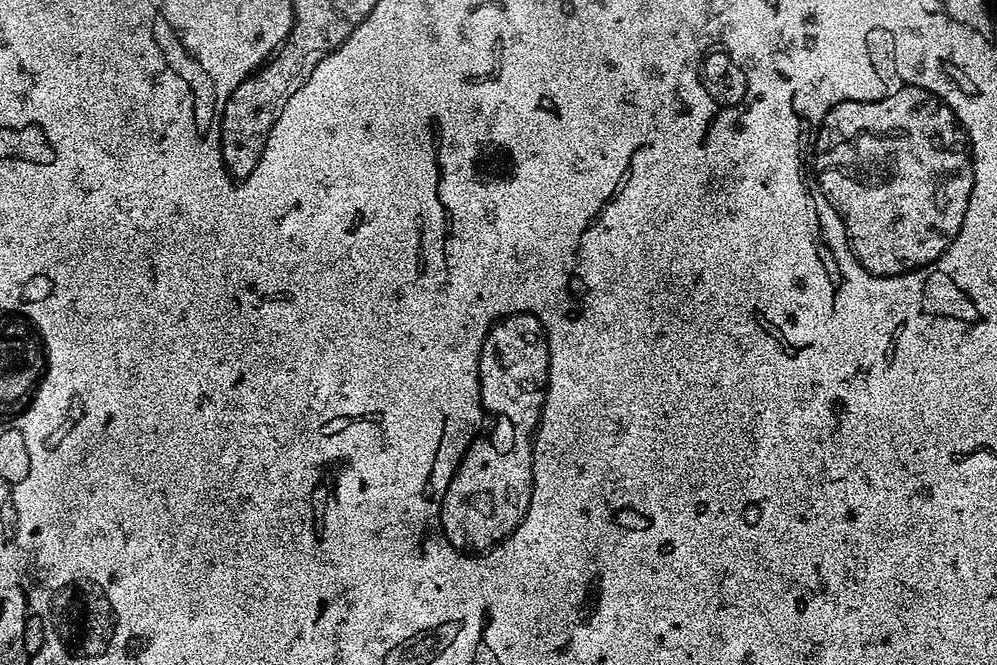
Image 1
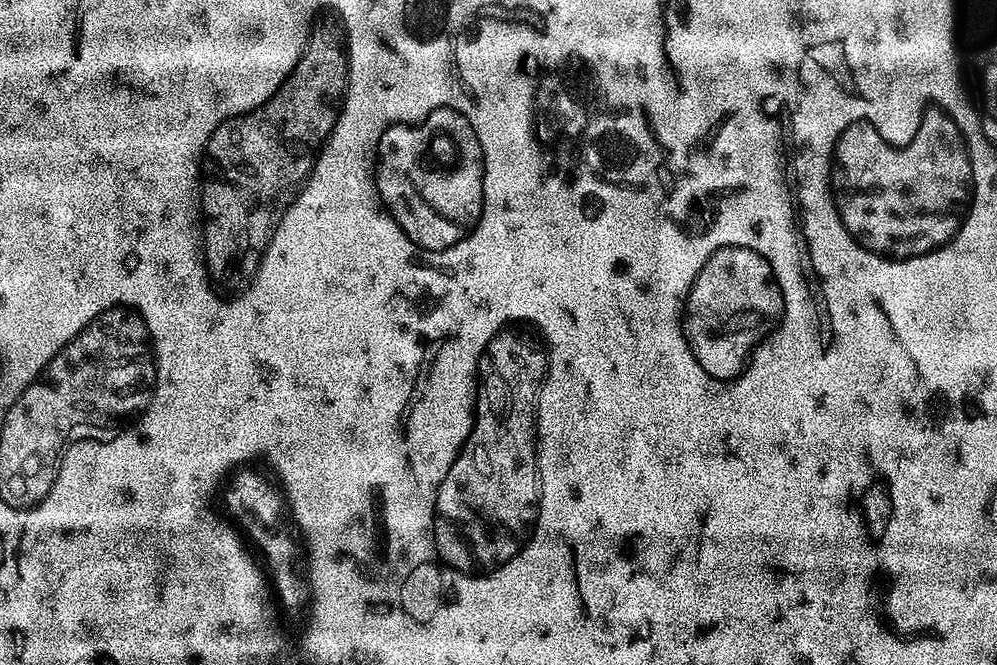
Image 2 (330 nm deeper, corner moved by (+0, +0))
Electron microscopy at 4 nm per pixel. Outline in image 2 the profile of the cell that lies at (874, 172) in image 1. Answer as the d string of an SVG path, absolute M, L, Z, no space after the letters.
M943 110L925 111L920 125L920 133L915 141L906 148L893 148L878 134L878 130L867 120L857 120L838 138L834 153L834 163L830 177L832 186L832 199L836 205L836 213L844 224L844 229L849 232L852 239L867 252L874 252L877 256L909 260L911 256L924 256L927 252L935 252L937 248L944 247L953 236L960 230L960 225L966 215L966 209L970 204L970 189L972 188L972 167L968 157L968 149L964 147L964 138L956 129L956 123L950 119L948 113Z

